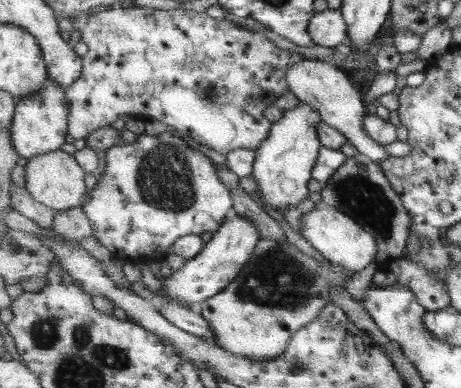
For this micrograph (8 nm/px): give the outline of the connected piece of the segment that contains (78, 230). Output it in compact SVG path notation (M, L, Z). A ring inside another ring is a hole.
M82 205L65 209L65 211L57 211L53 230L60 237L78 243L85 241L87 237L91 237L94 231L91 220Z

